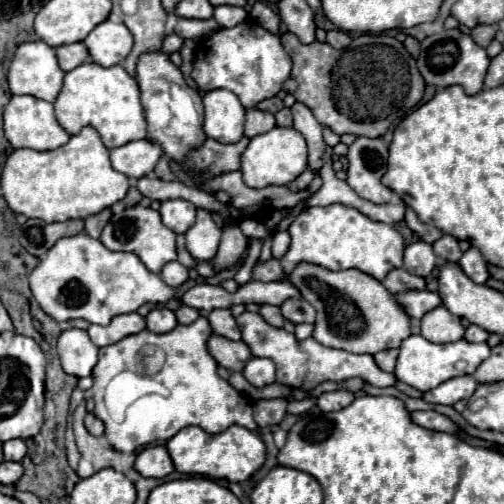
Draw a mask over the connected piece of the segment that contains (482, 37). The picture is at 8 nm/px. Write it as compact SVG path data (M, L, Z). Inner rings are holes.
M475 26L471 30L471 38L475 38L475 42L479 42L479 46L487 48L489 42L495 38L495 32L497 32L497 26Z

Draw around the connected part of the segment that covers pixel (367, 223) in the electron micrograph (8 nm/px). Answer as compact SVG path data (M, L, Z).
M331 204L325 208L305 208L291 222L287 232L291 236L291 244L279 260L285 274L289 274L299 262L311 262L327 266L329 270L355 268L373 276L375 280L383 280L393 268L403 266L403 236L393 226L375 222L357 212L355 208L343 204Z

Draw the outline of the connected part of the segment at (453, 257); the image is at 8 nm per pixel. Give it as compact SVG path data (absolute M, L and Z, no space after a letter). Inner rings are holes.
M445 234L439 240L433 242L433 250L437 254L439 260L449 260L449 262L457 262L461 258L461 250L459 250L459 242L457 238Z

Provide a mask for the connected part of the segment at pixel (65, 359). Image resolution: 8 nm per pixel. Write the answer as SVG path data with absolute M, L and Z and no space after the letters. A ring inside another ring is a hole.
M65 330L57 340L57 354L63 370L77 378L91 376L91 370L97 364L97 350L99 348L85 330Z

